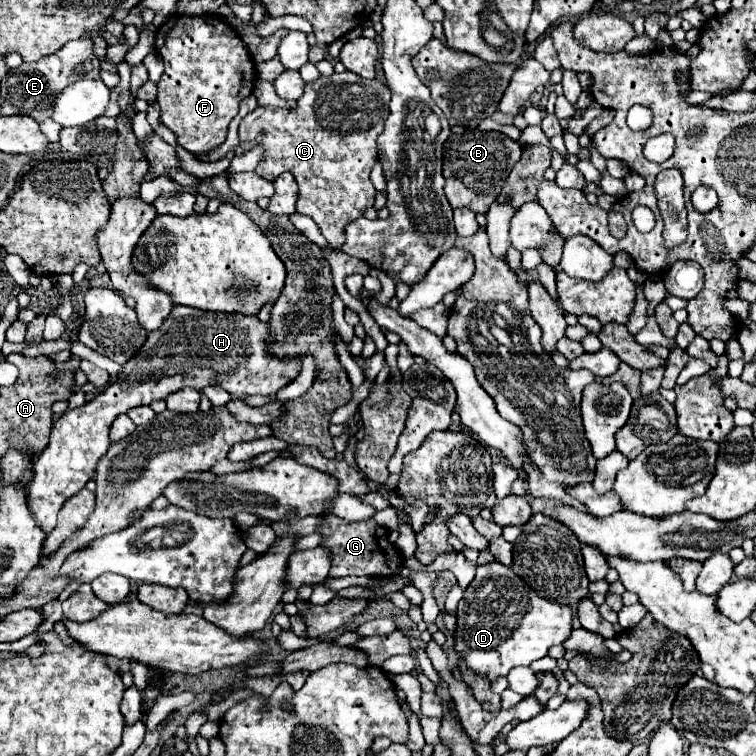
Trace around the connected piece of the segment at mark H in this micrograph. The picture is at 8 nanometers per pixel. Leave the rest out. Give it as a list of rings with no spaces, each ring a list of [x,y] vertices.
[[[175,306],[171,310],[171,316],[167,316],[167,320],[163,322],[163,326],[151,332],[145,346],[123,366],[123,374],[119,376],[115,384],[107,386],[101,394],[97,394],[91,402],[83,404],[81,408],[67,410],[65,414],[55,418],[49,446],[35,460],[33,480],[27,486],[27,504],[39,528],[45,534],[49,534],[57,524],[57,512],[61,510],[65,500],[77,494],[95,476],[95,466],[99,458],[105,456],[107,448],[111,446],[109,426],[119,414],[129,412],[133,406],[151,404],[153,400],[165,400],[169,394],[181,388],[203,390],[205,386],[215,384],[227,390],[233,398],[243,398],[245,394],[275,394],[279,388],[289,384],[297,376],[301,362],[299,360],[283,362],[283,360],[275,360],[267,356],[265,344],[263,344],[265,338],[267,338],[267,324],[259,322],[257,316],[239,316],[239,314],[227,316],[217,312],[203,312],[189,306]]]

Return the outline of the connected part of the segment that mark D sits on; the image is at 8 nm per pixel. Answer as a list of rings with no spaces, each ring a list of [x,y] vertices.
[[[491,562],[477,568],[477,576],[459,600],[453,652],[477,676],[497,680],[515,666],[543,658],[551,646],[567,640],[573,630],[571,616],[569,606],[539,598],[509,566]]]

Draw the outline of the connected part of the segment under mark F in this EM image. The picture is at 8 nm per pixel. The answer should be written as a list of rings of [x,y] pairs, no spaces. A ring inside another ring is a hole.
[[[171,16],[159,26],[155,36],[155,50],[165,62],[165,72],[157,84],[157,104],[161,108],[161,124],[177,134],[177,142],[191,154],[203,154],[217,148],[227,138],[229,122],[239,112],[239,102],[253,92],[257,80],[255,64],[237,36],[237,32],[225,22],[211,22],[211,16]]]

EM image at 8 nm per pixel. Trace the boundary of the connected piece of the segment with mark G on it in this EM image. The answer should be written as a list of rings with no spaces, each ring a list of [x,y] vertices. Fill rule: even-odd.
[[[327,516],[317,532],[323,534],[323,546],[333,550],[333,564],[329,578],[341,576],[395,576],[403,564],[397,548],[389,542],[389,532],[379,526],[373,518],[361,522],[349,522],[337,516]]]

